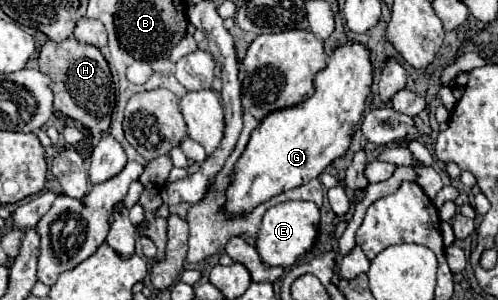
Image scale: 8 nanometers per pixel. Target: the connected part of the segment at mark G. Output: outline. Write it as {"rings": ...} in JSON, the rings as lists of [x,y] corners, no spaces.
{"rings":[[[348,43],[334,49],[326,69],[314,79],[314,95],[300,105],[270,113],[252,131],[250,143],[236,163],[234,183],[226,191],[226,211],[230,215],[250,213],[270,197],[318,177],[334,159],[342,157],[362,119],[370,85],[370,49],[362,43]]]}

